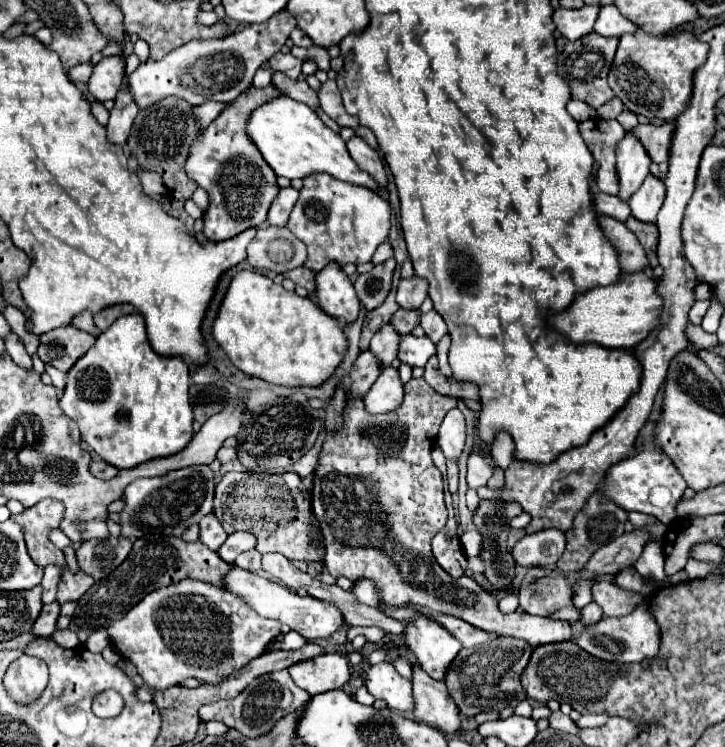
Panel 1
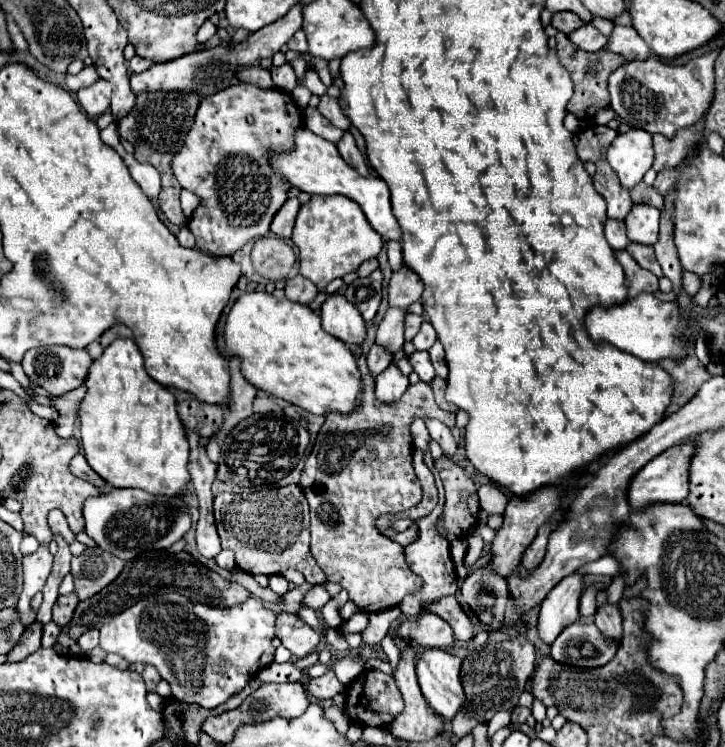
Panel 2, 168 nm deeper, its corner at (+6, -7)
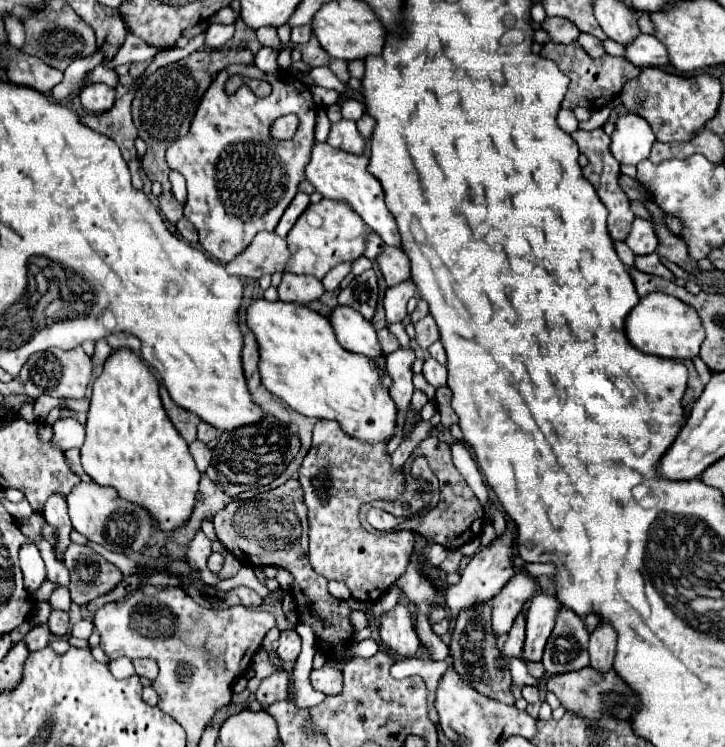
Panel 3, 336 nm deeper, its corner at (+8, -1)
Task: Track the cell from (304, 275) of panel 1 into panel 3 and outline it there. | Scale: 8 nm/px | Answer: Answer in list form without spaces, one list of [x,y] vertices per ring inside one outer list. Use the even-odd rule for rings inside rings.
[[[283,273],[283,281],[277,287],[281,301],[295,301],[299,305],[307,305],[309,301],[319,299],[325,293],[323,283],[313,275],[293,275]]]

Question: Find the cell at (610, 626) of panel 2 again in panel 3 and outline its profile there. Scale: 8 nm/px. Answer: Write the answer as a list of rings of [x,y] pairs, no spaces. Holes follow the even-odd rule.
[[[601,621],[591,633],[589,655],[591,655],[591,667],[595,667],[597,671],[609,671],[609,667],[613,665],[613,655],[617,647],[615,635],[617,633],[613,631],[613,627],[609,627],[609,623],[605,621]]]

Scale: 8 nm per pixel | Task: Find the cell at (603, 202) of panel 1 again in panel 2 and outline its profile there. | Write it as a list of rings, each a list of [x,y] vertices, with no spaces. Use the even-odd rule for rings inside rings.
[[[607,221],[605,223],[605,239],[615,251],[623,251],[629,245],[629,239],[625,235],[625,223],[623,221]]]

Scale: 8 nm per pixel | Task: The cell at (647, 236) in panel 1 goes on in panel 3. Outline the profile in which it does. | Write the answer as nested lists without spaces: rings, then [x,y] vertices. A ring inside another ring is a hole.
[[[657,253],[635,257],[635,267],[637,267],[639,271],[643,271],[643,273],[659,275],[659,277],[669,279],[669,281],[673,281],[673,279],[675,279],[675,277],[673,277],[673,273],[671,273],[671,271],[669,271],[661,261],[659,261],[659,255],[657,255]]]

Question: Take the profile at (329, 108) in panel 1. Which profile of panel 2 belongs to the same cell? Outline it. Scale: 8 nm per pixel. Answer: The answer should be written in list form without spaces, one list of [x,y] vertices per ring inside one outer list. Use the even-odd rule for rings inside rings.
[[[323,95],[321,97],[321,103],[319,103],[319,107],[317,107],[335,127],[339,127],[339,129],[343,129],[343,111],[341,111],[341,107],[339,107],[339,103],[333,99],[333,97],[329,97],[329,95]]]

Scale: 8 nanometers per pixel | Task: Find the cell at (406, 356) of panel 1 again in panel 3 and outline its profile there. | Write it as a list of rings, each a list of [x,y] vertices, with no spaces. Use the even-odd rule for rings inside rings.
[[[431,357],[425,359],[425,363],[423,363],[423,375],[425,375],[425,379],[427,379],[435,389],[447,383],[447,369],[445,369],[445,365],[437,363],[437,361],[431,359]]]

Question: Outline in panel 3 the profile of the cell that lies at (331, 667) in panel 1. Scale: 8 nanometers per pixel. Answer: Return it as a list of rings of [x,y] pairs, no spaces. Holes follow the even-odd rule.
[[[321,667],[321,669],[313,669],[311,671],[311,685],[317,691],[323,691],[327,695],[337,695],[343,687],[343,677],[339,669],[333,667]]]

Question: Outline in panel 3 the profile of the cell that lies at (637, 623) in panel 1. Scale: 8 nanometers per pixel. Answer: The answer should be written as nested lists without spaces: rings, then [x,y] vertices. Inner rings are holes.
[[[563,607],[541,659],[547,673],[555,675],[565,671],[577,671],[589,665],[589,635],[591,633],[587,631],[585,621],[577,613]]]

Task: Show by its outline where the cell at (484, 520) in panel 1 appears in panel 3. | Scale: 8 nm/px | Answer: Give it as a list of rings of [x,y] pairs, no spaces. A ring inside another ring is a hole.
[[[481,603],[477,607],[467,607],[461,611],[461,615],[455,621],[453,627],[453,637],[451,637],[451,655],[455,657],[453,667],[457,673],[469,681],[479,693],[497,699],[507,705],[515,705],[515,698],[509,691],[511,675],[505,671],[499,663],[499,649],[497,649],[497,635],[493,635],[493,625],[491,625],[491,603]]]

